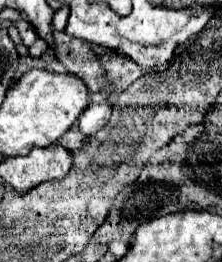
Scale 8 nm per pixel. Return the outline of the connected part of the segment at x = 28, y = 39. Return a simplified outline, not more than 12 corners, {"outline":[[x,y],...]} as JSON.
{"outline":[[18,21],[16,27],[25,46],[38,39],[28,21]]}

